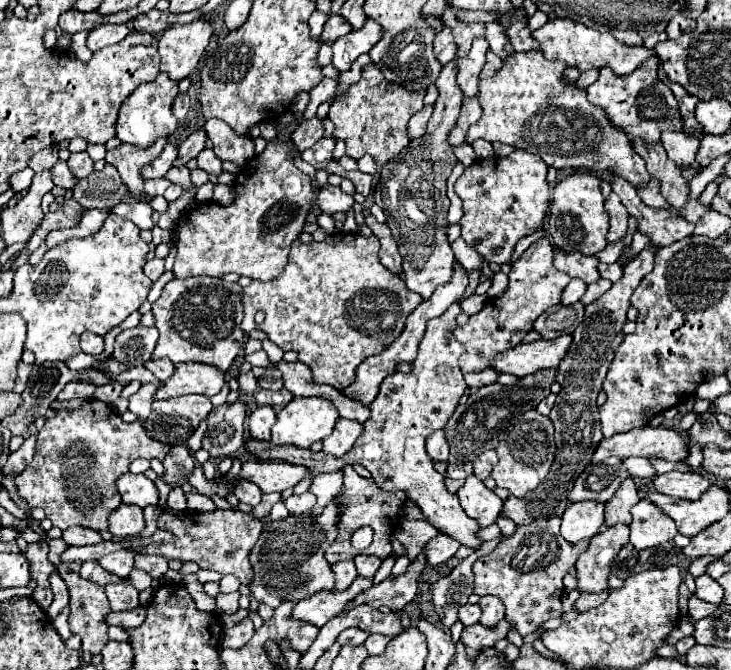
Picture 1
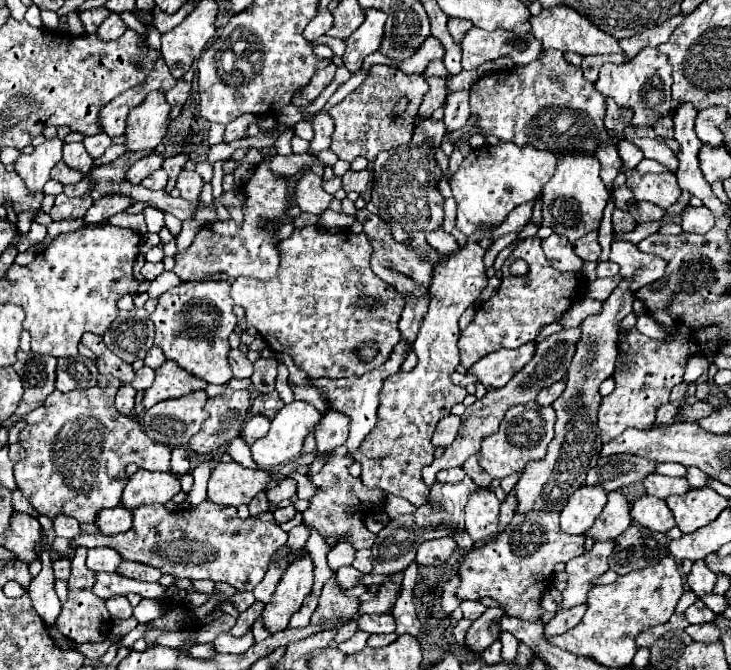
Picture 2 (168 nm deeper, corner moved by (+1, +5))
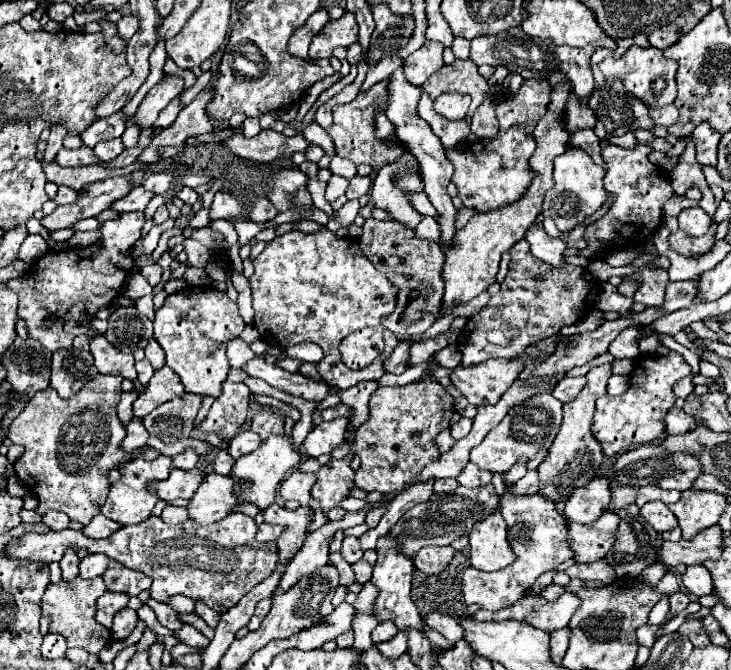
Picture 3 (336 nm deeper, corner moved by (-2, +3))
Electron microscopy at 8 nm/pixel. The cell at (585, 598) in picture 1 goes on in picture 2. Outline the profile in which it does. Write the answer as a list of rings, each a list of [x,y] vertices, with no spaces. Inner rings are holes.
[[[581,604],[581,606],[575,606],[575,608],[569,608],[569,610],[561,610],[555,614],[555,618],[551,622],[545,624],[545,636],[555,636],[555,634],[563,634],[565,630],[573,628],[585,614],[587,606]]]

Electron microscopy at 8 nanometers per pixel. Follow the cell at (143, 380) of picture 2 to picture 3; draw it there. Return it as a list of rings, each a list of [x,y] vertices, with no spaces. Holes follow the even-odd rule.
[[[144,358],[144,360],[136,362],[136,372],[138,372],[138,382],[142,386],[146,386],[148,380],[152,378],[152,374],[154,374],[154,368],[152,368],[152,364],[148,364],[148,358]]]

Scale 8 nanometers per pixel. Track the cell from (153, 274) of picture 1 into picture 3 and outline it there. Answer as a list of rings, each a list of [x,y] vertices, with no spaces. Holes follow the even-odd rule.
[[[148,264],[148,266],[140,268],[140,274],[148,280],[150,286],[158,286],[158,284],[160,284],[160,278],[162,278],[162,266],[158,266],[158,264]]]

